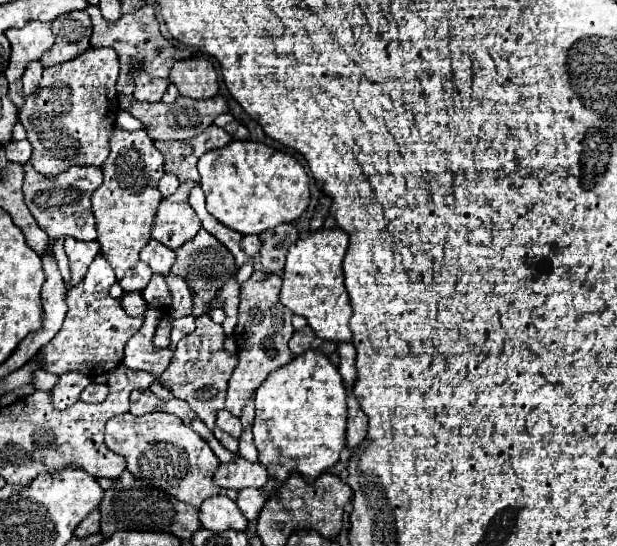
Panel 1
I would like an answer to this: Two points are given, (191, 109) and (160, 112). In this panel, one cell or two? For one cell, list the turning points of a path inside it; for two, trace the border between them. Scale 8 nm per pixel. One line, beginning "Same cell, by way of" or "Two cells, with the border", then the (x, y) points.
Same cell, by way of (175, 110)

